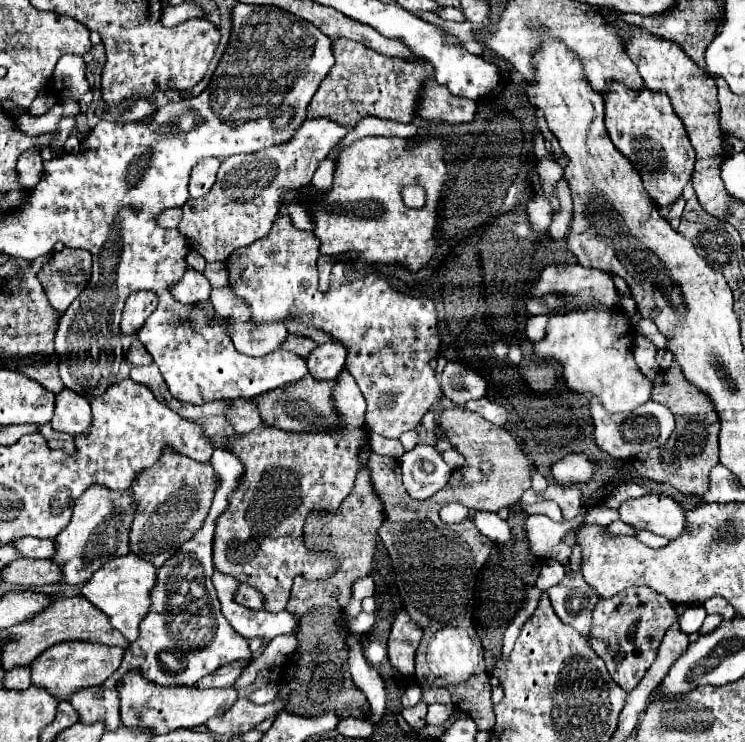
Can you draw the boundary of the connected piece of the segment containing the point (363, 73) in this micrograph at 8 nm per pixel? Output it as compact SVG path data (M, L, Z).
M344 38L334 40L334 56L336 64L328 78L324 78L320 84L318 94L314 94L308 106L308 118L328 118L344 128L354 128L364 116L376 116L394 122L414 120L422 80L432 72L432 66L426 60L382 56L354 40Z

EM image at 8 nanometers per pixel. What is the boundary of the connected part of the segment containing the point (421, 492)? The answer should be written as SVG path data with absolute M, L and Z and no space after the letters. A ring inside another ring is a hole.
M416 444L400 458L402 478L408 494L416 500L426 500L446 486L452 470L430 444Z

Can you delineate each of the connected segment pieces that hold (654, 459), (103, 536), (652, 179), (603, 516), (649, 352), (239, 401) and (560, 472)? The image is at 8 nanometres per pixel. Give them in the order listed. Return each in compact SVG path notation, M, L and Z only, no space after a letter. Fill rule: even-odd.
M674 362L670 368L660 370L652 382L652 400L668 406L678 420L676 430L668 438L662 448L654 448L648 454L642 454L634 468L642 478L654 482L666 482L680 492L702 496L708 490L708 474L718 464L718 432L720 432L720 418L716 408L712 406L710 398L700 392L694 384L690 384L680 366Z
M90 486L74 504L74 514L70 524L54 538L56 554L52 562L62 570L62 584L82 586L92 576L92 570L98 570L108 558L126 556L128 534L132 524L132 498L126 498L126 492L108 490L104 486Z
M608 82L604 92L604 122L614 146L640 172L650 198L658 206L672 204L690 182L696 156L670 98L648 88L632 90L620 82Z
M604 504L590 508L588 514L586 514L586 522L596 522L596 524L604 524L604 526L608 526L610 522L616 522L618 518L620 518L618 510L608 508L608 506L604 506Z
M638 334L638 338L634 340L634 358L636 358L638 368L642 370L642 374L644 374L648 380L654 378L656 370L660 370L660 366L658 366L656 360L654 360L656 352L658 352L658 350L654 348L654 344L652 344L648 338L644 338L642 334Z
M236 398L230 402L230 410L226 414L228 422L232 424L232 428L240 434L246 434L246 430L254 430L256 426L264 426L264 422L260 422L258 418L258 410L252 406L250 400L244 398Z
M568 454L552 466L552 474L558 484L586 484L590 480L590 460L584 454Z

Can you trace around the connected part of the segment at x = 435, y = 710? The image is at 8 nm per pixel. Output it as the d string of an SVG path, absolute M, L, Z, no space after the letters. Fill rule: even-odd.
M430 704L426 720L432 726L440 726L440 724L444 724L452 716L452 712L454 712L452 704Z

